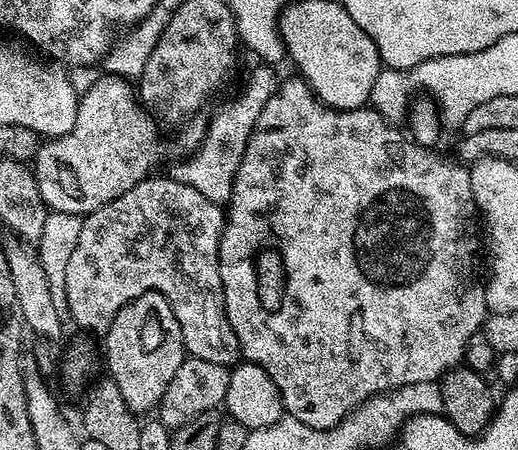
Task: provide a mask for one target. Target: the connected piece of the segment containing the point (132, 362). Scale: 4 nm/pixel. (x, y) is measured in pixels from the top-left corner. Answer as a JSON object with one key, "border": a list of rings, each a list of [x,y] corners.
{"border":[[[150,291],[143,293],[129,305],[125,305],[113,317],[105,332],[107,338],[107,371],[106,374],[115,380],[117,389],[121,389],[121,398],[125,405],[136,413],[154,412],[163,399],[173,373],[181,369],[185,358],[183,330],[161,293]]]}

